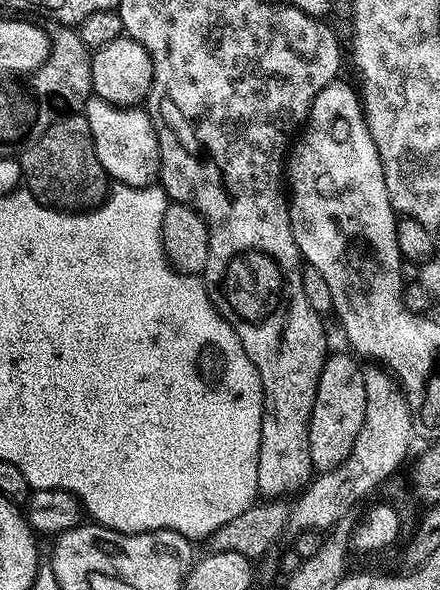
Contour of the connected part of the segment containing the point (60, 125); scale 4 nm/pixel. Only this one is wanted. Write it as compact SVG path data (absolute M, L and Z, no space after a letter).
M69 112L58 117L57 121L47 128L47 132L43 132L43 136L39 136L39 140L35 140L21 151L19 161L24 185L29 193L38 198L45 206L89 208L98 203L106 193L107 186L104 186L101 181L106 181L107 175L104 168L99 164L99 156L93 147L91 128L87 124L84 113Z

